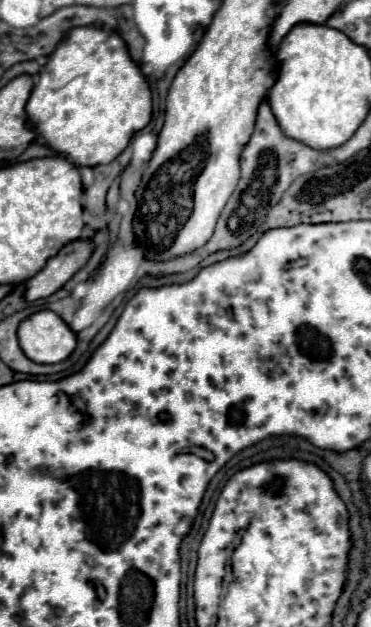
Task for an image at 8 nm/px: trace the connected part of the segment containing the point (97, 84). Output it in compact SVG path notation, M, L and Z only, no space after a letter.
M84 26L72 28L54 48L38 74L38 82L26 104L28 126L58 154L64 154L74 166L96 166L112 162L130 142L132 134L142 130L152 118L152 94L138 64L130 60L126 44L118 32Z

